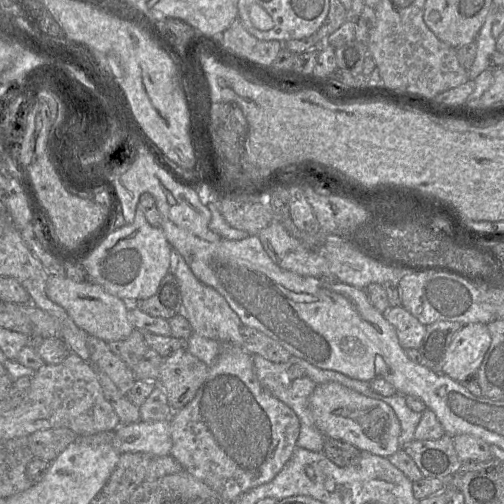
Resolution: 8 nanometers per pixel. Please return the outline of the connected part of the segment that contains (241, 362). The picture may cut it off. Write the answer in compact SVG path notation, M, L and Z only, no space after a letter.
M229 343L220 345L219 355L209 366L207 378L194 398L171 414L170 455L181 464L183 470L208 485L223 499L234 502L248 490L271 481L281 471L297 447L300 423L293 410L259 382L250 353L243 347Z

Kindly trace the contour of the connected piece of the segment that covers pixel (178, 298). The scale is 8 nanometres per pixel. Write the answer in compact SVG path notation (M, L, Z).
M168 273L160 282L156 293L147 298L134 301L135 306L154 317L166 320L182 312L182 296L180 284L173 273Z

